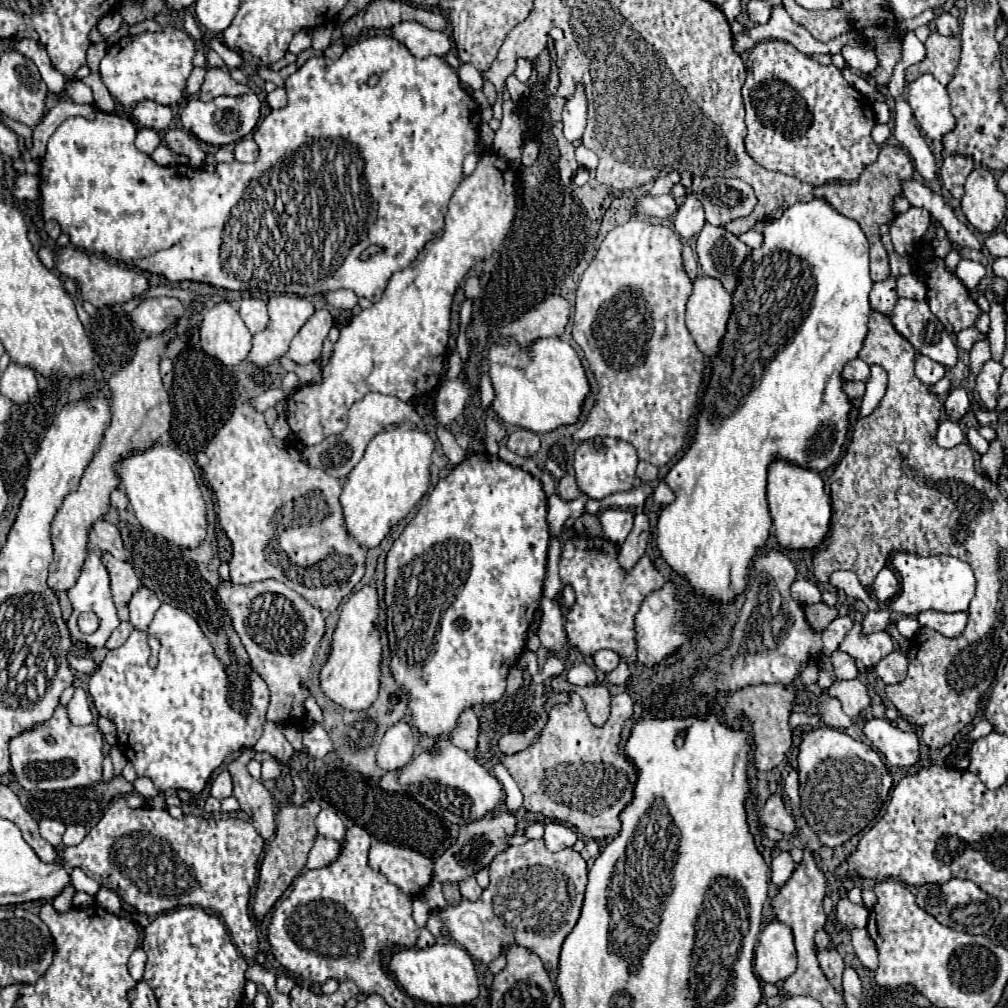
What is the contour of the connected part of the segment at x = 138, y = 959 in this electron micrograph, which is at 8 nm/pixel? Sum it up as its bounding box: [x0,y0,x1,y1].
[129,948,145,982]

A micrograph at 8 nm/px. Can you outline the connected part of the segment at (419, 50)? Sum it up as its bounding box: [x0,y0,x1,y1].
[393,22,451,58]

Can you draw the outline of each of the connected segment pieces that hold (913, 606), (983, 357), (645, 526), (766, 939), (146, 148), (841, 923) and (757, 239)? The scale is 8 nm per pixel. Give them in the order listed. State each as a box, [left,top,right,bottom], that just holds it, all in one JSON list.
[[891,552,975,614],[971,340,991,374],[619,514,649,572],[755,920,797,984],[135,128,161,154],[835,890,869,932],[739,230,763,250]]

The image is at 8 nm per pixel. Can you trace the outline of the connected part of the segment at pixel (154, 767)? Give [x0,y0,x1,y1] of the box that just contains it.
[87,604,269,800]

